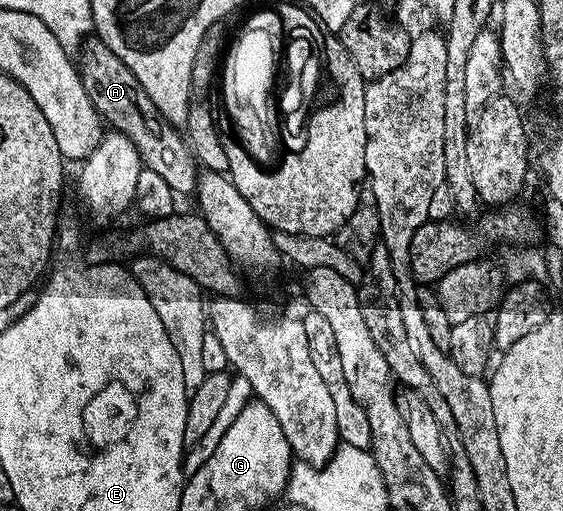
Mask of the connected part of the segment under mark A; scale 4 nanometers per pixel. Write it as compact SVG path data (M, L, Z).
M97 37L87 40L78 56L76 66L82 87L101 120L111 130L126 135L138 151L141 166L157 173L176 195L193 194L198 180L198 163L187 140L177 126L160 115L134 73Z

